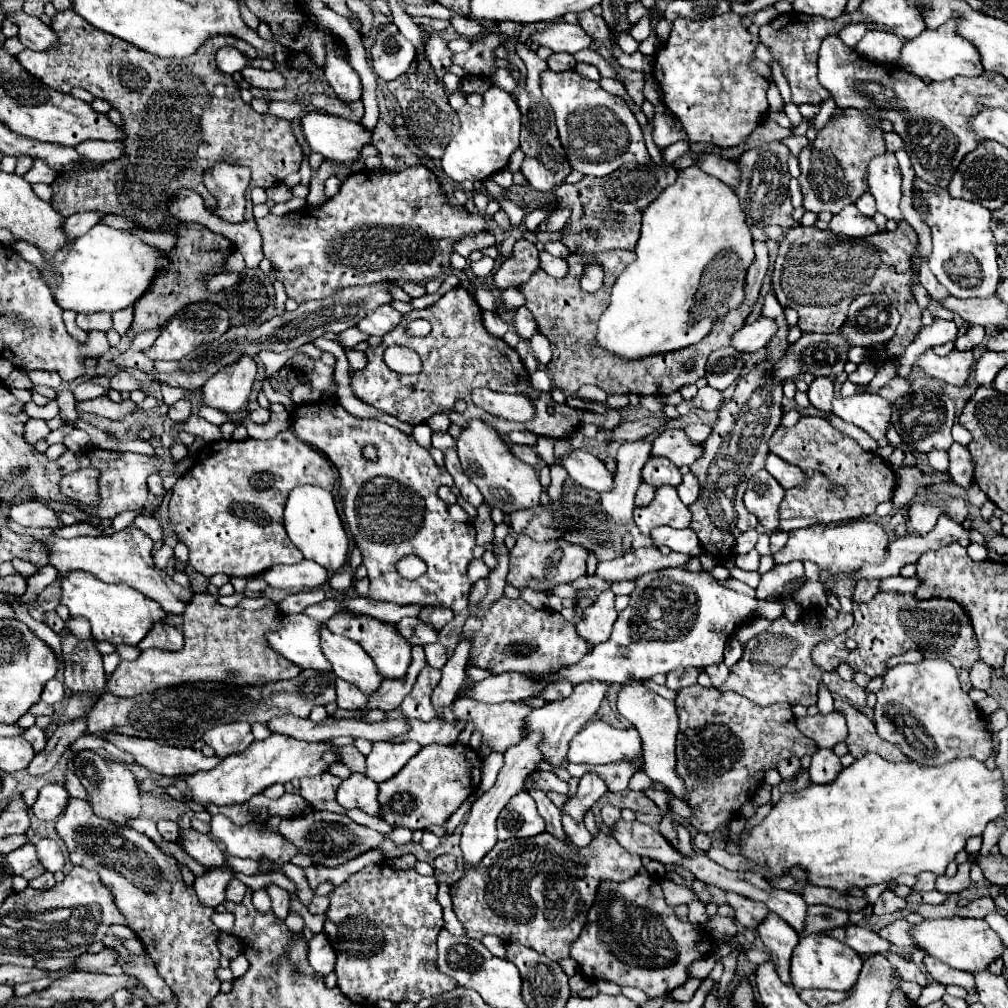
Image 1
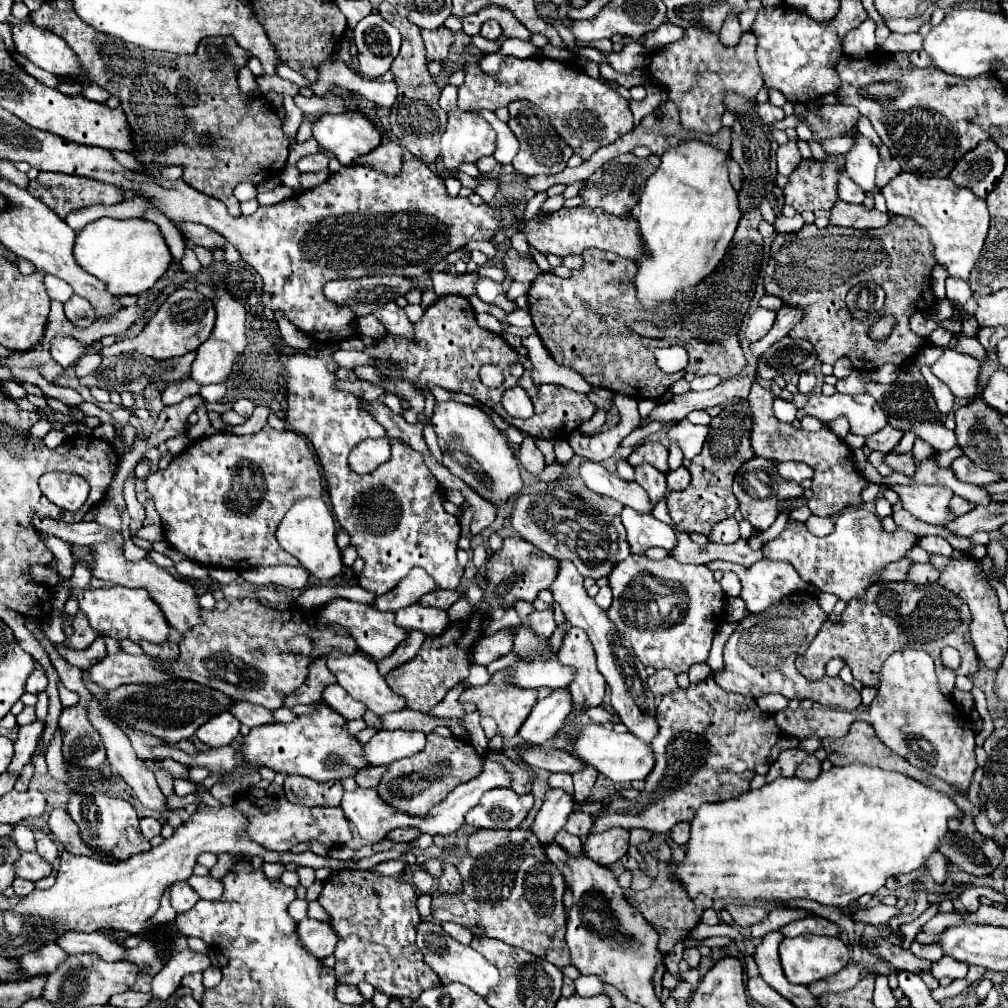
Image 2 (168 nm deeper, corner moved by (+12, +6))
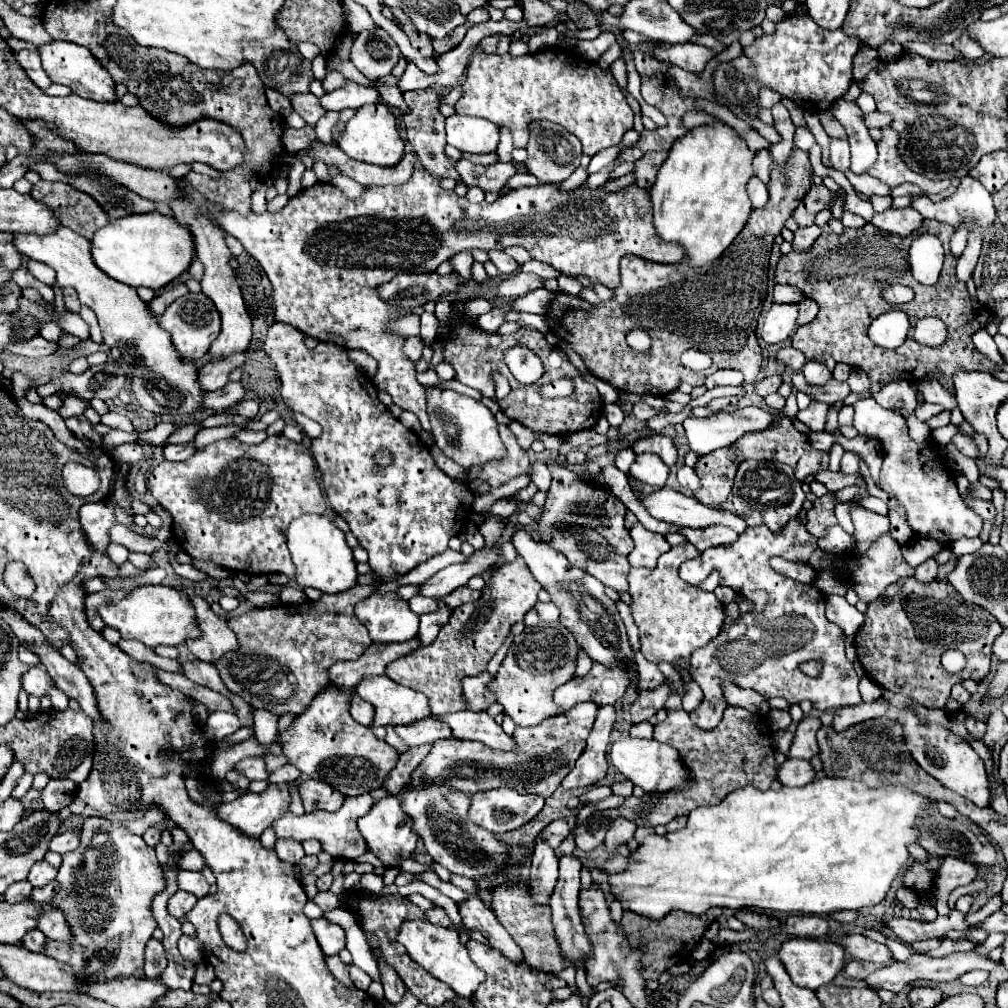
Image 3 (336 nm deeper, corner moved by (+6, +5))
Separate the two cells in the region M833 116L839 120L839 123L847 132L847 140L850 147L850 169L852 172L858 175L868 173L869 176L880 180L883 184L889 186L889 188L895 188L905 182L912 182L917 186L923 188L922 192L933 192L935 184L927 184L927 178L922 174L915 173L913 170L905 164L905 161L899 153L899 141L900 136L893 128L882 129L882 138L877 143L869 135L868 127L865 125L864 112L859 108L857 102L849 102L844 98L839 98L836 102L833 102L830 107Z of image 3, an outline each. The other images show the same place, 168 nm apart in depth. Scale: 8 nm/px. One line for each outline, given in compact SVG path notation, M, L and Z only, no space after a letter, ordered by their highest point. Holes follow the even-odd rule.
M839 98L830 107L833 116L847 132L847 140L850 147L850 169L858 175L868 173L870 166L877 161L877 145L869 135L865 125L864 112L857 102L849 102Z
M893 128L882 129L882 138L877 145L877 161L870 166L868 175L880 180L889 188L895 188L905 182L912 182L923 188L922 192L933 192L935 184L927 184L927 178L922 174L915 173L905 164L899 153L900 136Z

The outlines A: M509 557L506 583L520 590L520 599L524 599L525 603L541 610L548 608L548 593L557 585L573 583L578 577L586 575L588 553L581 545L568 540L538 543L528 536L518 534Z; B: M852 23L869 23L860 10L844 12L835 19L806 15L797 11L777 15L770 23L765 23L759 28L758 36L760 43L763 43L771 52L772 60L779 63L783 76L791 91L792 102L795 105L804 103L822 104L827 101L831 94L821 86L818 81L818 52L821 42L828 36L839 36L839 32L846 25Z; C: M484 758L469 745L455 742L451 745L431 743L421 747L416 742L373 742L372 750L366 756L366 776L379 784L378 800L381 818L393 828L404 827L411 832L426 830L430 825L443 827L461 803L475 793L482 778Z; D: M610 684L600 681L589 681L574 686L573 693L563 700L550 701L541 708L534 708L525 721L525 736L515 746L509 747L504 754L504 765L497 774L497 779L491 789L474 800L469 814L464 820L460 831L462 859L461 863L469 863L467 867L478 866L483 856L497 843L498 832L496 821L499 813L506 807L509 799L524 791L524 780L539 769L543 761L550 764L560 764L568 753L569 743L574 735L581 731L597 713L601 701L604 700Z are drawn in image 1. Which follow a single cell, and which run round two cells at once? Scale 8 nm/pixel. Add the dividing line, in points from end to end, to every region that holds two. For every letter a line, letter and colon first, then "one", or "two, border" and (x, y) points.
A: two, border (519, 589), (527, 587), (547, 593)
B: one
C: two, border (422, 748), (396, 774), (379, 784)
D: two, border (525, 733), (537, 732), (540, 735), (539, 751), (546, 759)

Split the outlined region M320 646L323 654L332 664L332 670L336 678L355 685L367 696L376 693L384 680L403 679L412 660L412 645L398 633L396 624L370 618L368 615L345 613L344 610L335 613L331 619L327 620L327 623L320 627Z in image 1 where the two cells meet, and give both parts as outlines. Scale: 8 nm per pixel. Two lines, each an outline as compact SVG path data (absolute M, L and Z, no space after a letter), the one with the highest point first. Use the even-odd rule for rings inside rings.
M344 610L335 613L325 623L327 629L359 644L367 655L375 662L376 670L384 680L403 679L407 674L409 664L412 660L412 645L407 642L396 630L396 624L386 623L379 619L370 618L368 615L356 615L345 613Z
M323 624L320 627L320 646L332 664L336 678L355 685L367 696L379 690L384 678L376 670L375 662L355 641L329 631Z

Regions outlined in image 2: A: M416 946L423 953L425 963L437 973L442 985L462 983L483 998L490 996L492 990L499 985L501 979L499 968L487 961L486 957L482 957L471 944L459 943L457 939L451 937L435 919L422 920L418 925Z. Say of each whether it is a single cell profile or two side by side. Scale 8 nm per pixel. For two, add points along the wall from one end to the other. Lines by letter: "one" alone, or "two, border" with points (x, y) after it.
A: one

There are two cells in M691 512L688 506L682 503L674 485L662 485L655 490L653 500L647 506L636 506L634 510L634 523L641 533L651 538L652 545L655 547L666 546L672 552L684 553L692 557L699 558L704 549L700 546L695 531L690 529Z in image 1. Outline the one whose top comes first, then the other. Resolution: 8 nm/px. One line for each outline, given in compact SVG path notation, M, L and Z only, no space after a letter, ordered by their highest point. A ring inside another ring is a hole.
M662 485L655 490L653 500L647 506L636 506L634 523L645 536L657 526L687 528L691 523L691 512L682 503L674 485Z
M657 526L650 532L648 537L653 542L655 547L666 546L672 552L684 553L692 557L699 558L704 549L700 546L700 541L697 538L695 531L690 527L685 529L674 526Z

